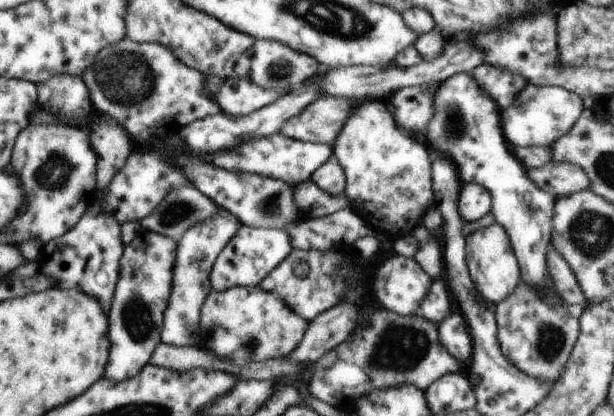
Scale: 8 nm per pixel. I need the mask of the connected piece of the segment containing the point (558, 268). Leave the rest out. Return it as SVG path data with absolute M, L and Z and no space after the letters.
M552 244L548 246L546 260L550 278L552 278L560 298L577 312L581 312L581 310L588 307L588 300L586 300L574 272L572 272L568 262L552 248Z

